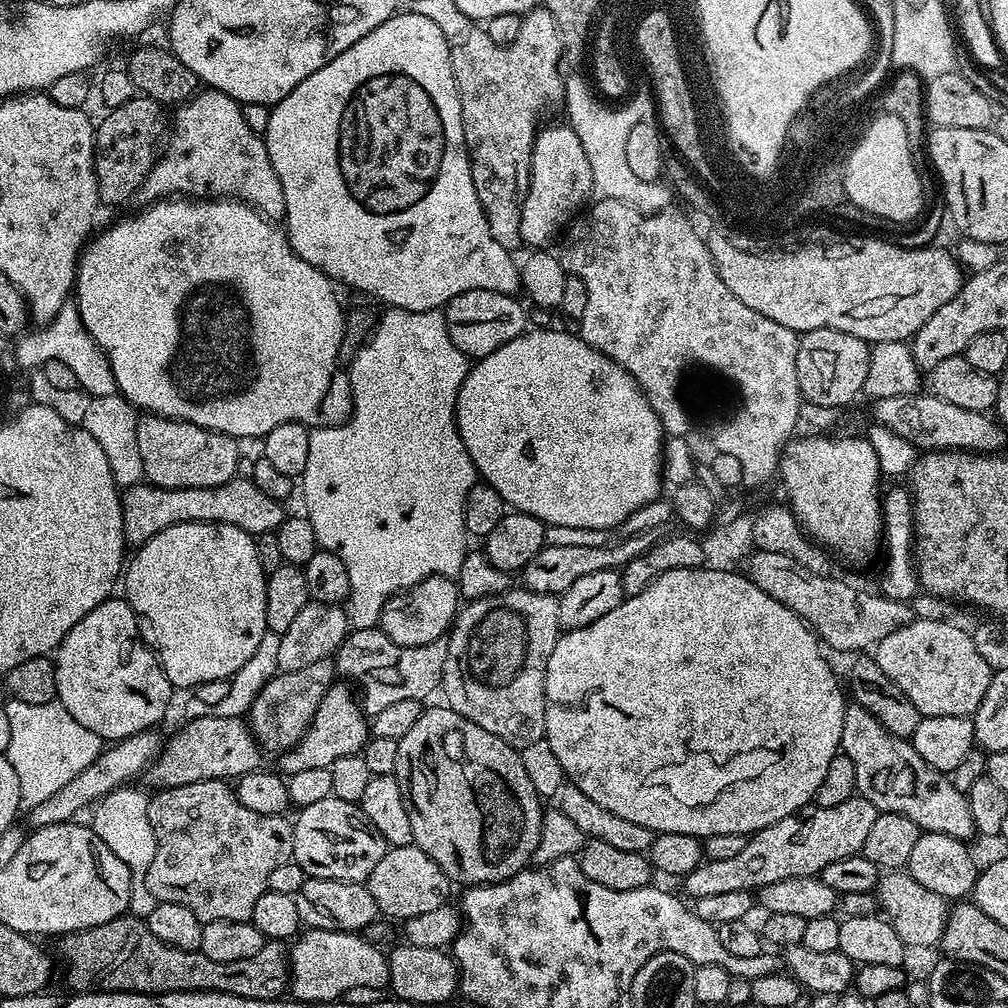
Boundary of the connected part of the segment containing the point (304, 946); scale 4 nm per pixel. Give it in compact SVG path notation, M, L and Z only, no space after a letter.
M321 928L301 931L291 941L287 957L291 995L300 1002L324 1004L327 1000L339 1001L354 986L383 989L388 982L388 957L376 948L373 941L355 932Z

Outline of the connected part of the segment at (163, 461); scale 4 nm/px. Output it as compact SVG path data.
M151 414L137 419L136 433L144 480L157 488L217 488L237 479L235 467L242 450L231 436L211 432L185 420Z

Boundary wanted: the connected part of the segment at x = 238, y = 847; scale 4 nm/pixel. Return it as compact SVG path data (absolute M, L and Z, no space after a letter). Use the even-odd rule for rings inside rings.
M203 780L186 786L157 791L148 801L148 813L150 814L150 826L154 830L156 849L154 850L154 862L150 862L150 870L146 874L146 886L158 902L178 902L178 906L186 906L186 910L191 910L194 913L194 918L198 918L203 925L219 920L226 922L251 921L254 914L254 902L258 902L258 898L262 898L262 894L268 891L271 872L277 866L282 866L282 862L292 859L294 850L293 821L284 814L279 816L254 814L254 810L250 810L248 807L242 806L242 802L238 802L235 787L222 780Z

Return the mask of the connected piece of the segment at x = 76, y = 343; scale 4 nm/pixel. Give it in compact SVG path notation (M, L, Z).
M64 303L58 310L58 314L54 314L54 318L48 324L35 330L36 332L29 331L19 337L18 344L13 347L13 356L19 369L39 369L48 359L61 361L71 369L79 387L83 390L85 388L89 397L117 395L116 379L110 370L108 359L104 357L102 349L96 345L94 338L84 328L75 303Z

